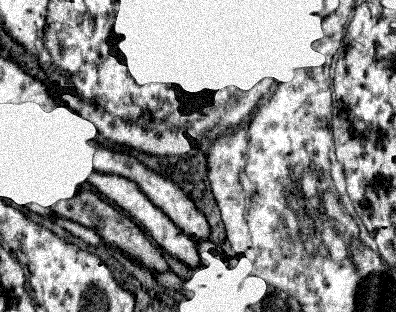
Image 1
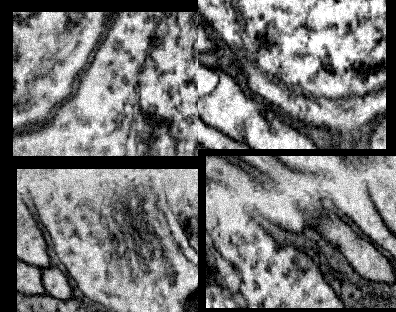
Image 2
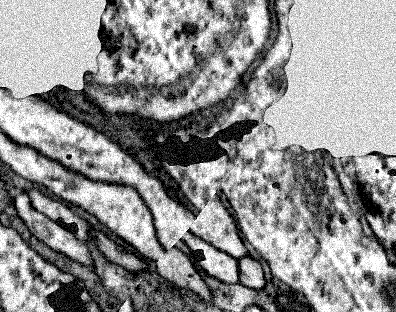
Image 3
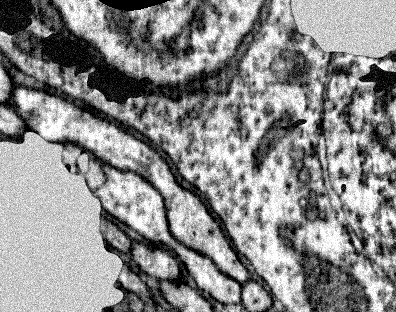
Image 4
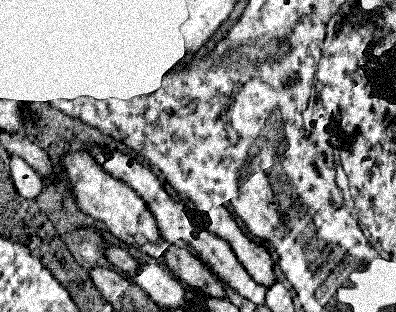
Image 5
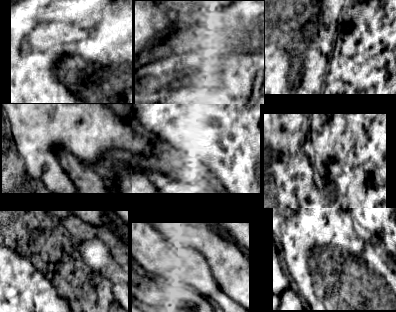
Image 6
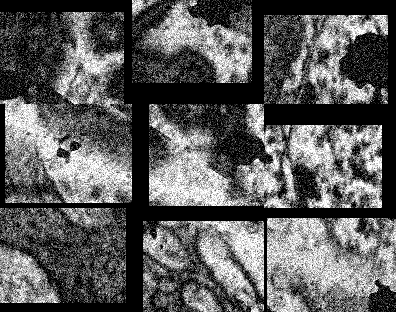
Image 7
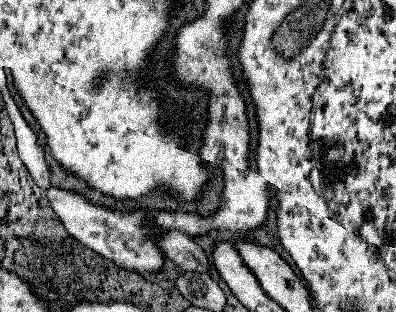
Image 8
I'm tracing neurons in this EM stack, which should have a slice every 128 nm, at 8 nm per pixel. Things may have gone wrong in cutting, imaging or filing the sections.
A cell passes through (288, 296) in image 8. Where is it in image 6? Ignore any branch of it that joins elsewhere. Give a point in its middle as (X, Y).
(233, 271)

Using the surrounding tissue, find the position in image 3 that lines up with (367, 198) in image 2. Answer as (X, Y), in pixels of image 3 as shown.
(144, 220)

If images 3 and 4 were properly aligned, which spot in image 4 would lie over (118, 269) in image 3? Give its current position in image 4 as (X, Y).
(127, 256)

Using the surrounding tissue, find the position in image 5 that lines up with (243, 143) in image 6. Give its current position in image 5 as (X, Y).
(233, 179)

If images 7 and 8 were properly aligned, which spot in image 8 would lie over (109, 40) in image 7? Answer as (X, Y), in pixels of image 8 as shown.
(124, 35)

